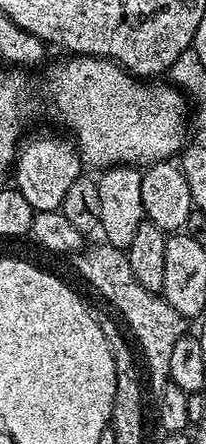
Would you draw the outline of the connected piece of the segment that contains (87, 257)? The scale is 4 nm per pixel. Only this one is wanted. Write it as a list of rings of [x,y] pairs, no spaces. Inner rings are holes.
[[[98,240],[95,246],[87,245],[85,249],[77,255],[76,261],[78,261],[78,274],[103,298],[106,302],[111,302],[114,305],[114,310],[119,314],[117,317],[124,323],[126,321],[125,329],[132,335],[134,333],[133,341],[138,341],[137,349],[140,351],[140,358],[146,361],[146,370],[144,366],[144,374],[148,379],[148,386],[154,389],[154,392],[161,392],[166,387],[167,382],[170,381],[170,373],[168,368],[170,367],[172,357],[172,347],[176,344],[176,340],[180,340],[180,336],[187,333],[188,322],[187,319],[180,316],[180,312],[176,312],[176,308],[172,308],[172,304],[168,304],[161,293],[144,288],[144,284],[140,284],[140,280],[136,280],[136,276],[132,273],[132,264],[128,264],[126,259],[126,251],[117,250],[115,246],[110,246],[104,240]]]

